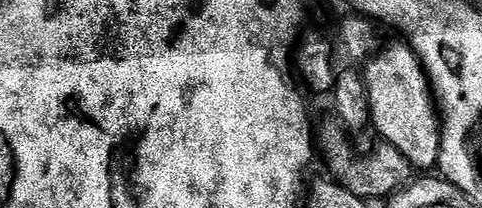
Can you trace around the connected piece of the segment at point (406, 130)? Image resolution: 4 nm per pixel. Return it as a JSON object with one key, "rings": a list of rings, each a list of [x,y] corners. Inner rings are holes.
{"rings":[[[399,43],[372,54],[367,68],[361,71],[371,106],[371,127],[382,142],[402,153],[416,172],[427,173],[439,162],[441,119],[433,102],[431,84],[427,82],[415,52]]]}

